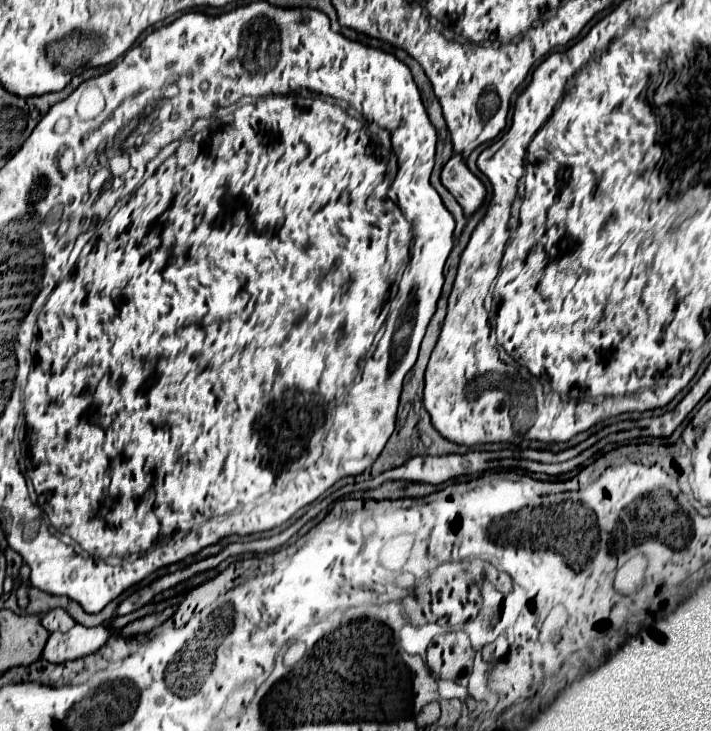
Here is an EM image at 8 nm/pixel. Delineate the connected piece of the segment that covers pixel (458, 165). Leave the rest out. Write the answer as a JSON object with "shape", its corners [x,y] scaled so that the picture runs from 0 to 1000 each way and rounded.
{"shape":[[[639,212],[622,231],[622,250],[639,267],[653,286],[655,297],[664,297],[684,272],[681,250],[655,228],[647,212]]]}

